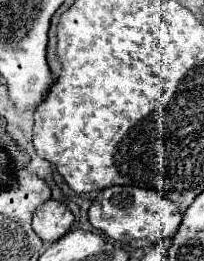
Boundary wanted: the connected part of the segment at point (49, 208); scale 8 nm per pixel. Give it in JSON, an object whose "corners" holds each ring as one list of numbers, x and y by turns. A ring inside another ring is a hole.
{"corners":[[48,199,46,203,42,203,32,217,32,227,38,233,38,237,50,243,66,235,72,229,72,225,74,225,74,215,64,203,56,199]]}

